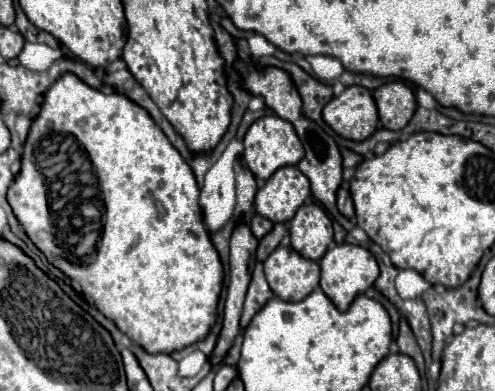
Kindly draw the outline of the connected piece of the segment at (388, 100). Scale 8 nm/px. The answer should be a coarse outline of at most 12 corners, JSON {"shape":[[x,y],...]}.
{"shape":[[402,81],[378,87],[372,97],[380,123],[402,129],[416,111]]}

